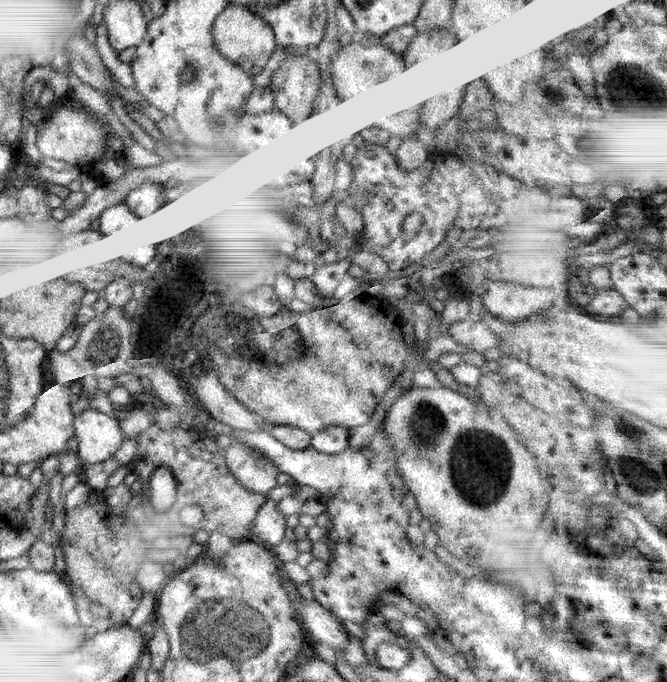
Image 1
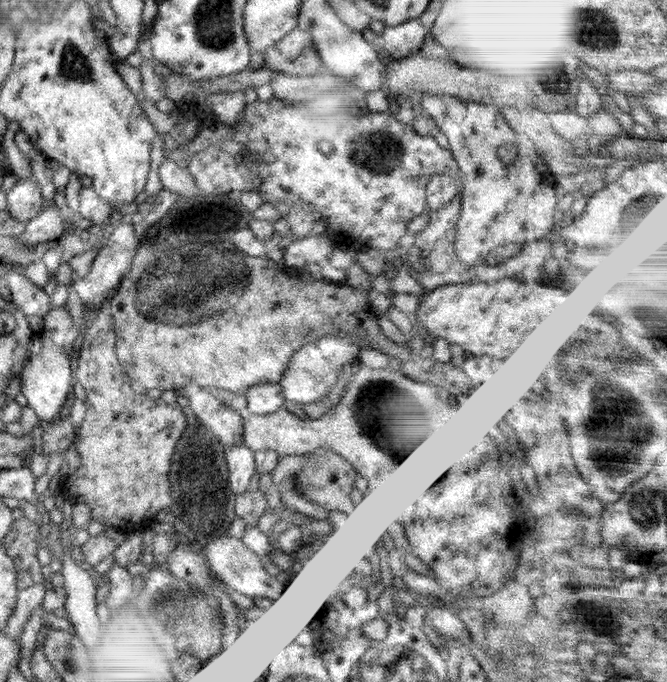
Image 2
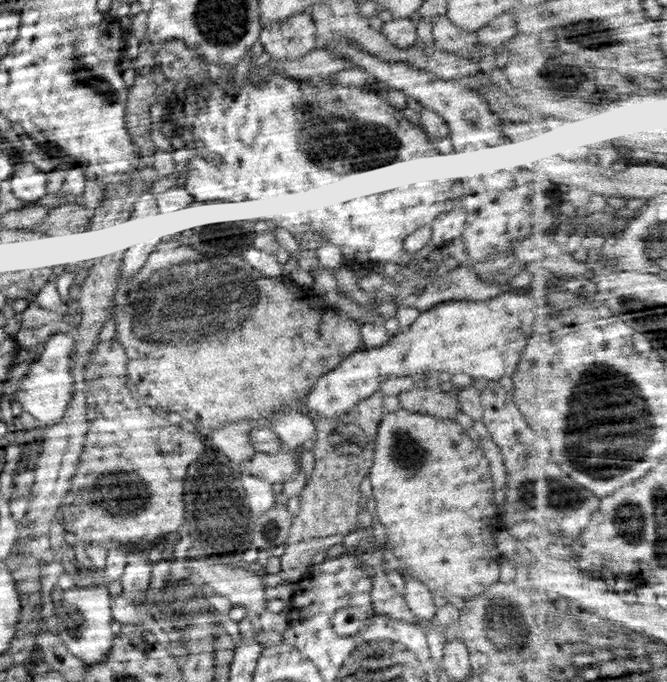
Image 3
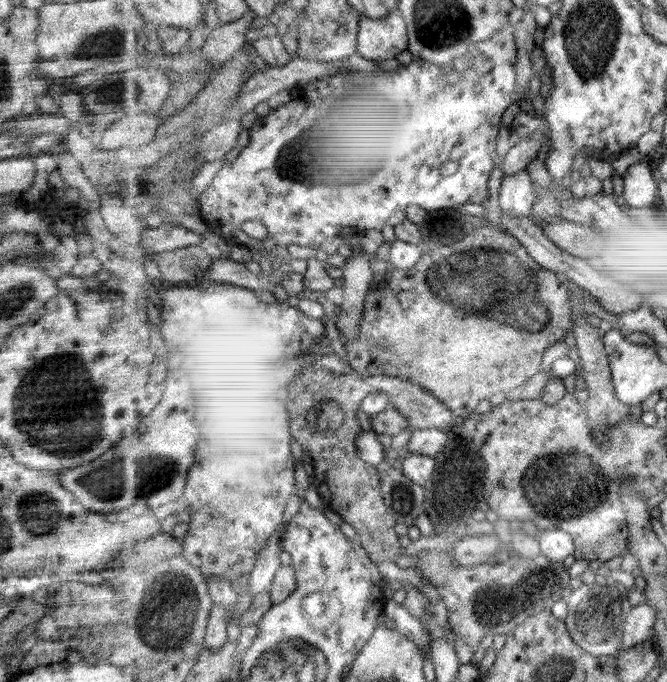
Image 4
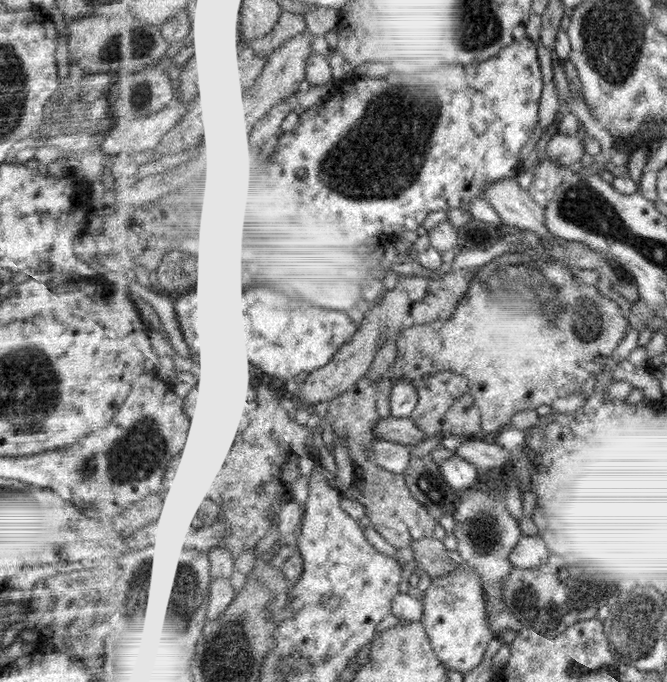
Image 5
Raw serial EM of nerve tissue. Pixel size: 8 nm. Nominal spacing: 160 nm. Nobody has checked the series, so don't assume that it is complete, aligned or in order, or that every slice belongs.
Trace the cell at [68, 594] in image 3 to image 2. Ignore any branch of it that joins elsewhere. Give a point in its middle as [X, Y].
[81, 609]

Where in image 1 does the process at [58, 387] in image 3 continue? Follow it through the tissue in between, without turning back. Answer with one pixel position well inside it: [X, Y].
[99, 436]

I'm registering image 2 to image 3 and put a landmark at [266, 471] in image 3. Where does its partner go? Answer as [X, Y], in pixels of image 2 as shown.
[244, 433]

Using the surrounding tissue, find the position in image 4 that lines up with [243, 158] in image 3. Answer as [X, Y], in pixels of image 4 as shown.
[421, 167]

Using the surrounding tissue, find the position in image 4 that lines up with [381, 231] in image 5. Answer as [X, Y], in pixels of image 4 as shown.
[350, 221]

